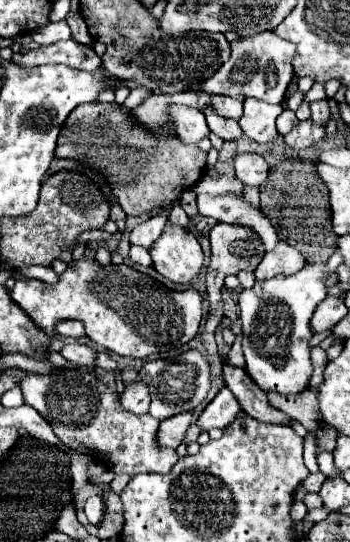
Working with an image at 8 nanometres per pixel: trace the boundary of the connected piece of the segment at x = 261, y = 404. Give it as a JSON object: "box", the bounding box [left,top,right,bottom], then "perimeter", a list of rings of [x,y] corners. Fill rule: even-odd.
{"box":[223,364,291,424],"perimeter":[[[223,364],[223,380],[225,386],[237,398],[241,410],[245,410],[251,418],[269,424],[291,424],[291,418],[267,402],[267,394],[251,382],[247,372],[237,366]]]}

